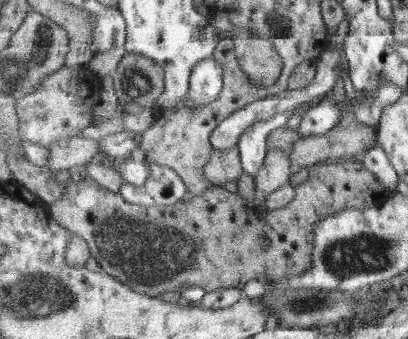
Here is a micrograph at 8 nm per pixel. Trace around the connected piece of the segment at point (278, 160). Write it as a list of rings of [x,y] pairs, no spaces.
[[[279,148],[268,151],[265,161],[259,170],[256,179],[257,193],[255,200],[256,208],[263,207],[263,201],[269,193],[279,189],[281,185],[291,182],[292,175],[291,155]]]

